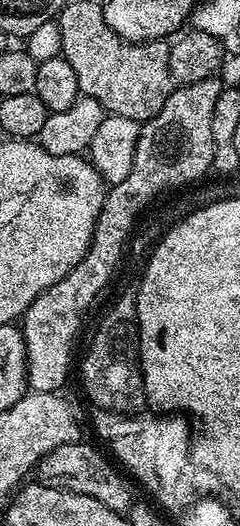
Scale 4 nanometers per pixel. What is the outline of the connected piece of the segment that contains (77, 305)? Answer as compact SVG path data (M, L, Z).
M214 76L189 86L178 85L167 96L157 115L140 127L131 172L127 172L124 180L108 187L93 239L83 260L79 260L59 284L40 294L21 315L19 325L27 348L30 391L52 394L60 391L60 386L68 380L69 369L75 366L73 345L77 342L81 321L112 280L117 265L122 264L127 243L139 219L146 213L145 205L164 190L188 187L204 179L205 173L210 173L213 164L212 113L223 89L219 79Z

